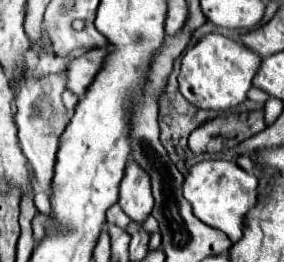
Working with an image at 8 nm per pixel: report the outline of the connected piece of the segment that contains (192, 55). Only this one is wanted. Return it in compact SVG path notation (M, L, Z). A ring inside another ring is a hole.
M207 34L193 48L189 48L181 60L179 92L201 110L229 110L247 100L251 80L261 66L261 58L249 48L237 44L221 34Z

